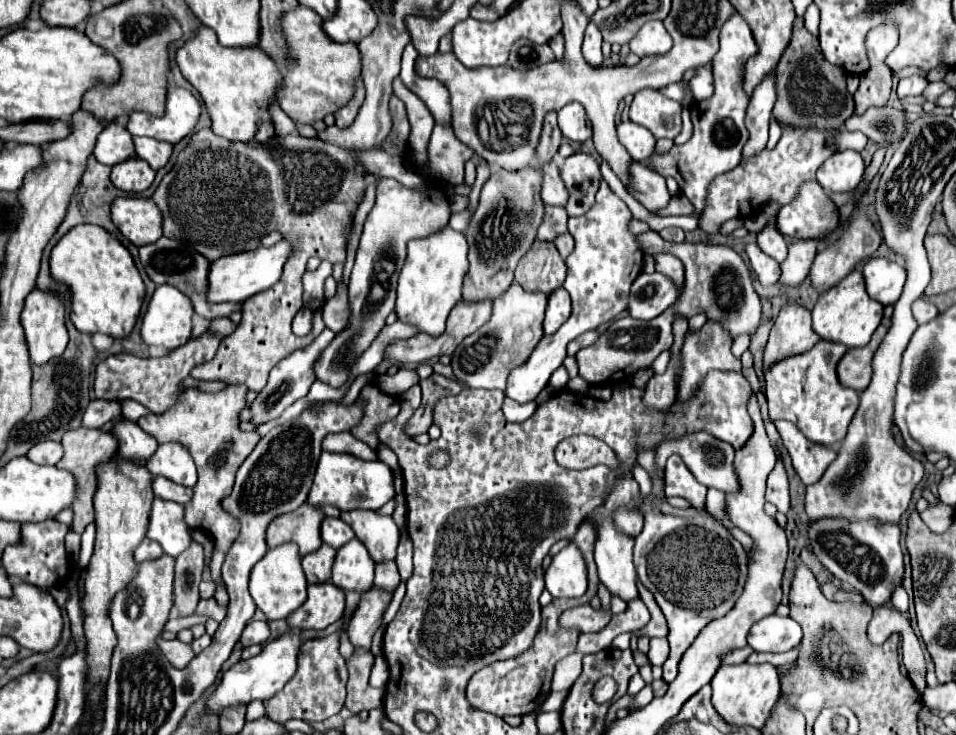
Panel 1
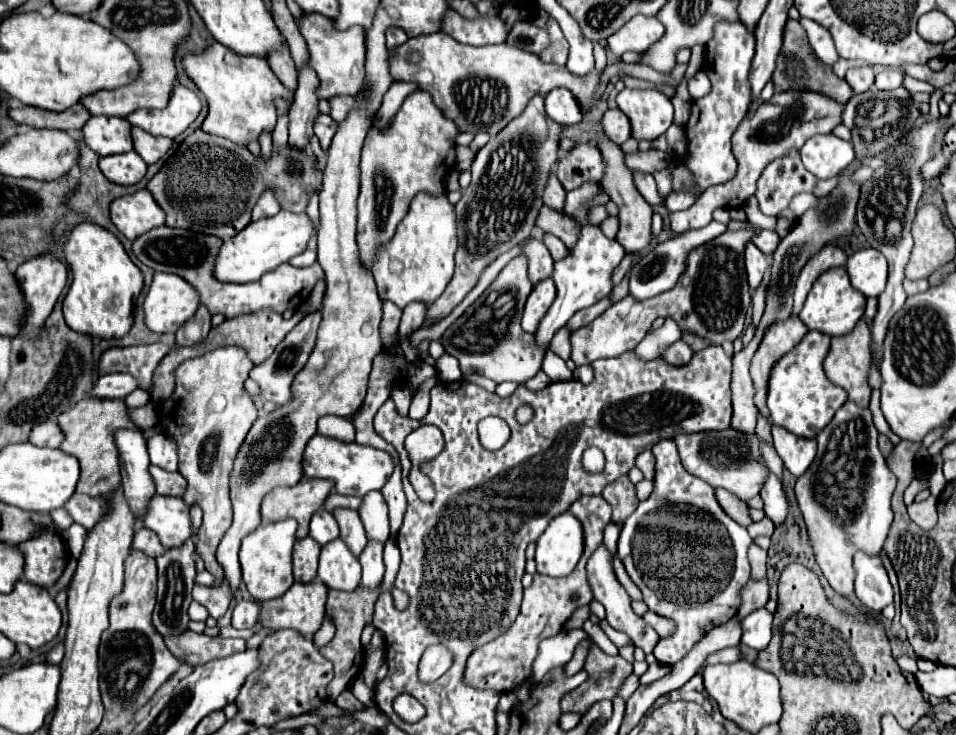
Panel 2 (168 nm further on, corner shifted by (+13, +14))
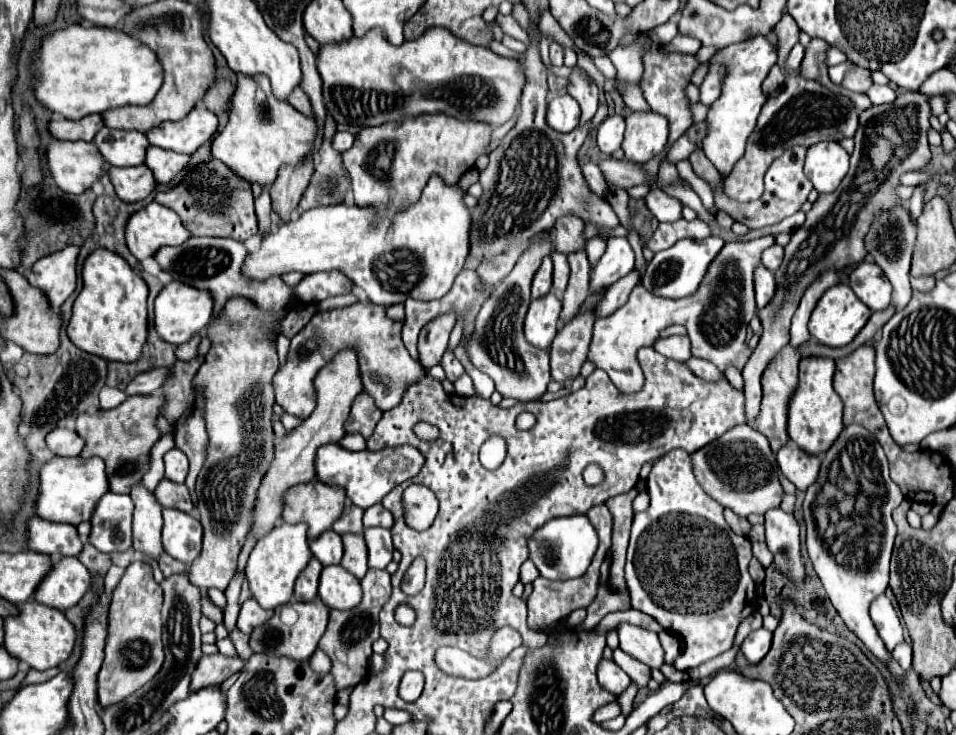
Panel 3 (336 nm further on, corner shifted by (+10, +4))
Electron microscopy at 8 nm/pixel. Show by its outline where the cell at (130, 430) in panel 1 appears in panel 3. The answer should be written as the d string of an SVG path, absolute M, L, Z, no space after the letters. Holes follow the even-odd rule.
M135 483L131 487L129 497L135 503L133 511L133 547L153 559L159 559L163 553L161 545L161 505L157 503L155 493L151 493L143 483Z

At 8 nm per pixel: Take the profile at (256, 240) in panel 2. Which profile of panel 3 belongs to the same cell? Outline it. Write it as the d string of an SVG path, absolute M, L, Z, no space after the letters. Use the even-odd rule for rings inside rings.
M433 175L413 207L401 211L393 223L377 221L371 207L359 209L339 203L309 209L299 219L281 223L275 233L267 233L259 251L245 257L241 273L253 281L265 281L289 271L309 275L337 269L361 287L375 305L391 307L409 297L419 301L441 299L469 255L471 213L463 203L463 191L457 185L447 187L441 177Z

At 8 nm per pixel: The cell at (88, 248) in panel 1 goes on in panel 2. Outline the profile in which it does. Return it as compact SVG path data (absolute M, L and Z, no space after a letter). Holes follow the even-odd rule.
M80 223L70 233L70 239L64 245L64 255L74 273L70 293L64 297L64 319L66 319L68 327L76 329L78 333L88 335L88 337L100 337L100 339L124 337L132 329L132 323L134 323L132 307L134 307L134 299L138 299L138 295L144 287L144 275L132 263L132 259L128 257L128 253L122 247L122 243L112 233L106 233L106 229L98 229L98 225Z

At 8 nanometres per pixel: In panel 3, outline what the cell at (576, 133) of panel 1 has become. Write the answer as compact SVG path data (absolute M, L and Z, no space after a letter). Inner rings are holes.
M571 95L555 97L547 107L547 125L559 133L569 133L579 125L581 107Z

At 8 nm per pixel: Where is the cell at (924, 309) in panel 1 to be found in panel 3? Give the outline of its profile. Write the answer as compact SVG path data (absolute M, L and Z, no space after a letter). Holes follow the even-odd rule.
M919 277L919 279L911 279L911 287L915 291L921 291L921 293L927 293L935 287L935 279L933 277Z

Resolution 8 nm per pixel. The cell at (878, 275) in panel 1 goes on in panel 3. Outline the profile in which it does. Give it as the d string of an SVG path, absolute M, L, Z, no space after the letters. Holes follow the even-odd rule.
M859 263L849 275L849 285L871 311L887 309L891 303L891 283L877 263Z

